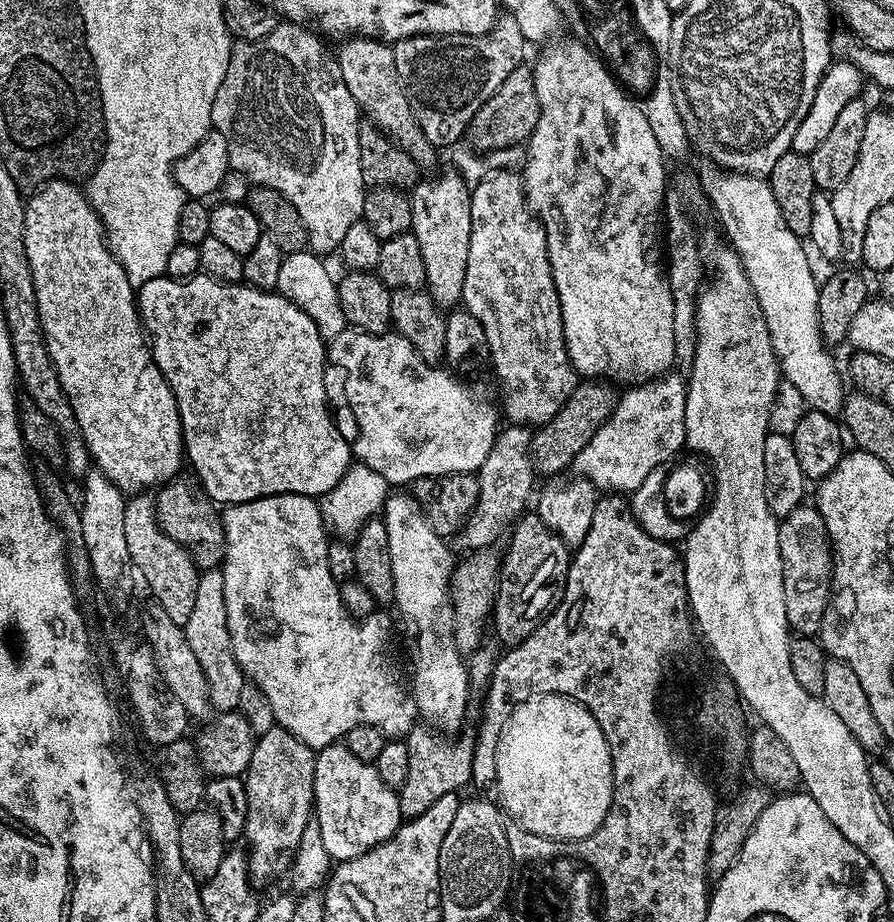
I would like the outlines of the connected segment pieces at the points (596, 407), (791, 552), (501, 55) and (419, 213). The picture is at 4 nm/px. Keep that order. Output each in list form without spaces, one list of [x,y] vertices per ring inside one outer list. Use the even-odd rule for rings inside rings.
[[[580,382],[564,403],[564,409],[545,424],[539,425],[530,436],[530,461],[533,473],[540,476],[556,476],[564,467],[571,465],[582,446],[608,420],[608,415],[616,409],[617,393],[612,393],[604,382]]]
[[[815,506],[795,508],[779,521],[778,546],[782,554],[782,586],[786,618],[796,636],[815,637],[822,626],[828,598],[832,595],[832,550],[824,520]]]
[[[510,14],[496,20],[494,27],[483,35],[407,36],[392,44],[392,53],[410,110],[438,150],[463,137],[470,118],[506,82],[515,68],[521,67],[526,41],[518,22]]]
[[[455,171],[448,172],[441,180],[432,180],[429,184],[417,183],[411,189],[412,202],[412,235],[418,238],[418,246],[422,246],[422,262],[426,262],[426,290],[441,310],[452,310],[463,301],[464,283],[466,282],[466,254],[470,250],[470,195],[469,185],[463,176]]]

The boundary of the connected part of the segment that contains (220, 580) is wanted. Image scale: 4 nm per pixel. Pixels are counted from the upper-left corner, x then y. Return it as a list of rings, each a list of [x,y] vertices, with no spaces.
[[[209,568],[200,572],[198,598],[194,598],[194,610],[190,622],[183,626],[184,637],[202,666],[202,674],[208,683],[208,701],[220,714],[232,714],[238,709],[238,698],[242,698],[242,686],[246,683],[243,670],[234,658],[230,646],[230,634],[226,626],[226,598],[224,597],[224,574],[220,568]]]

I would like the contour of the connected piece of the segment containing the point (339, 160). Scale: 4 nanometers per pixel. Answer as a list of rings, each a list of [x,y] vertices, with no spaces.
[[[291,22],[277,23],[276,28],[266,38],[261,40],[237,40],[233,43],[230,54],[230,66],[226,66],[226,78],[222,78],[222,86],[218,86],[218,94],[214,98],[212,107],[212,128],[221,132],[226,138],[228,147],[228,166],[233,173],[241,172],[246,179],[252,180],[253,185],[278,190],[290,202],[294,202],[294,210],[302,214],[302,222],[308,231],[307,247],[317,254],[324,252],[335,253],[339,249],[342,238],[346,238],[346,230],[354,226],[364,215],[364,198],[366,185],[362,178],[362,166],[358,154],[358,134],[362,123],[360,107],[354,102],[350,90],[346,88],[346,82],[342,80],[340,61],[324,49],[325,41],[315,31],[309,30],[305,25]]]

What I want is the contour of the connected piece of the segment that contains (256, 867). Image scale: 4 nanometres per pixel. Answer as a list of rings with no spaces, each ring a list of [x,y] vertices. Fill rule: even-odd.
[[[273,726],[252,745],[248,771],[242,779],[246,786],[246,824],[243,839],[248,839],[246,857],[251,883],[268,884],[292,867],[302,830],[310,823],[314,812],[312,787],[316,779],[316,758],[313,749],[306,747],[285,728]]]

